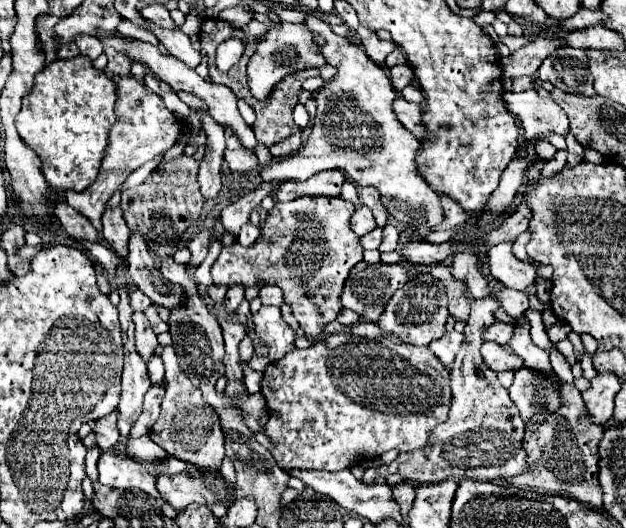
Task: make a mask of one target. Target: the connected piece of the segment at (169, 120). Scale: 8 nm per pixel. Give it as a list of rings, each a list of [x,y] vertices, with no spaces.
[[[134,76],[130,78],[116,78],[114,80],[118,86],[118,102],[116,102],[116,124],[110,130],[110,138],[108,138],[108,146],[106,146],[106,154],[102,158],[102,166],[100,166],[100,174],[94,180],[92,186],[88,186],[86,190],[82,190],[82,194],[66,190],[64,198],[66,202],[78,210],[82,216],[86,216],[92,226],[102,232],[102,210],[106,208],[106,202],[110,200],[110,196],[120,188],[120,184],[136,170],[140,168],[144,162],[150,162],[154,156],[166,152],[168,148],[172,148],[178,140],[178,134],[182,130],[182,122],[176,114],[172,114],[160,96],[156,96],[150,88],[146,88],[144,84],[140,84]]]

